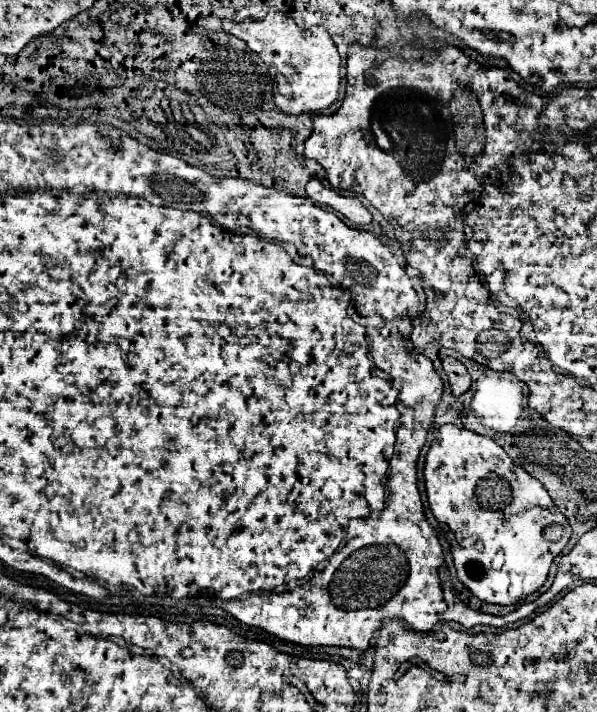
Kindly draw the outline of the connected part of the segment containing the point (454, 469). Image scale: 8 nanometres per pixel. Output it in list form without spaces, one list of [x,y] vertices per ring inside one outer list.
[[[442,425],[426,453],[424,481],[434,517],[438,523],[446,523],[454,533],[456,547],[452,547],[452,559],[456,575],[472,595],[486,603],[516,605],[544,585],[550,565],[566,547],[572,529],[544,485],[540,485],[522,467],[514,465],[496,441],[468,429],[458,429],[456,425]]]

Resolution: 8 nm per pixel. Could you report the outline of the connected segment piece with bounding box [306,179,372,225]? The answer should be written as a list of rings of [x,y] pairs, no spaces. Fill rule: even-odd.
[[[312,179],[306,185],[306,193],[312,203],[316,203],[320,207],[328,207],[328,209],[340,213],[342,217],[350,219],[356,225],[366,225],[372,221],[370,211],[364,207],[364,203],[356,195],[344,195],[334,189],[328,189],[318,179]]]

